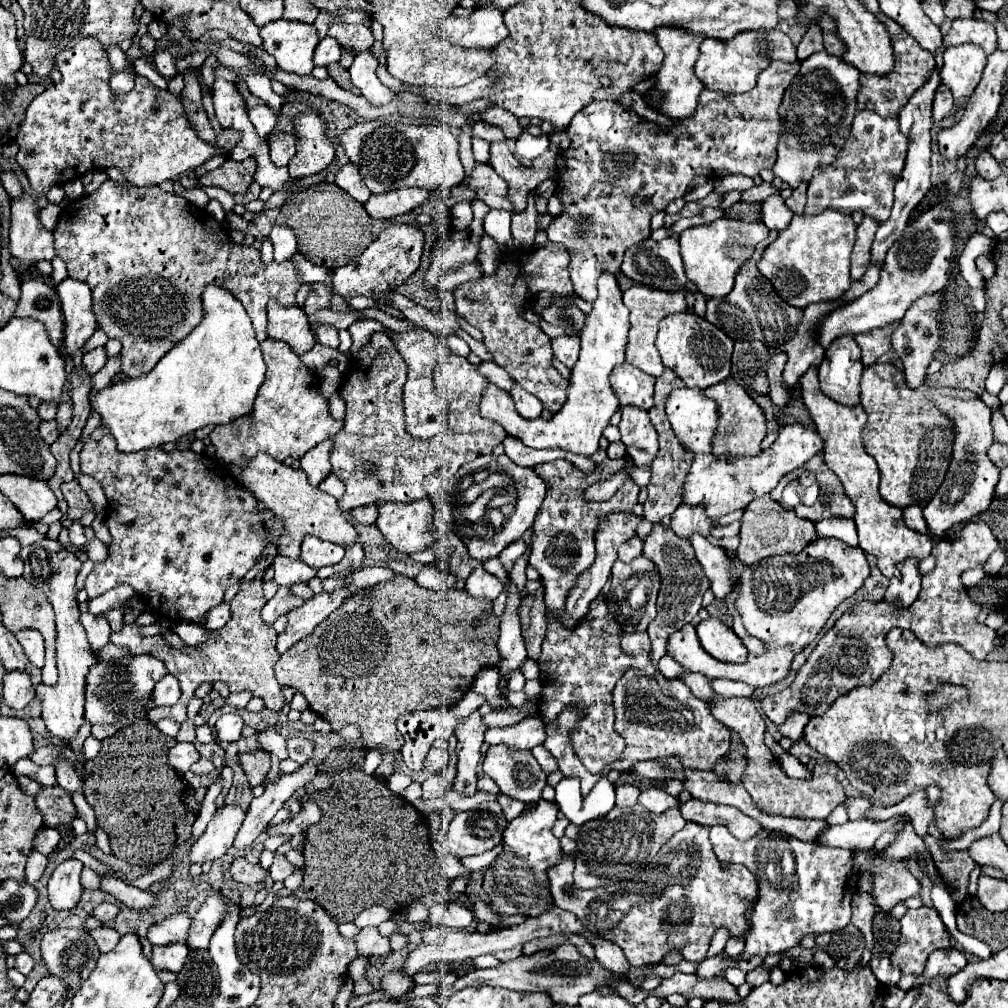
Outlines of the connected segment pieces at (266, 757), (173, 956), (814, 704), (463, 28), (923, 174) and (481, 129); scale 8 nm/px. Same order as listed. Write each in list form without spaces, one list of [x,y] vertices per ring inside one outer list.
[[[266,750],[244,752],[238,756],[238,762],[240,762],[240,766],[242,766],[252,788],[266,780],[266,774],[270,770],[270,754]]]
[[[166,944],[166,946],[154,946],[152,950],[152,966],[156,970],[170,970],[180,972],[188,956],[186,944]]]
[[[966,524],[960,540],[948,542],[940,540],[932,548],[932,556],[938,560],[936,568],[922,578],[918,600],[910,608],[902,608],[892,602],[858,602],[852,610],[842,614],[842,618],[828,630],[818,646],[812,650],[810,658],[800,668],[796,680],[786,690],[772,696],[762,698],[762,710],[776,726],[784,724],[792,712],[804,712],[810,718],[822,716],[842,694],[858,688],[872,686],[890,666],[892,650],[886,646],[886,634],[892,628],[910,630],[916,638],[928,648],[938,648],[948,642],[962,646],[978,660],[986,660],[986,656],[994,648],[996,630],[986,624],[978,624],[976,616],[980,605],[972,602],[960,574],[968,568],[984,566],[988,556],[998,548],[998,542],[986,524]]]
[[[488,4],[476,8],[466,18],[454,18],[442,22],[442,34],[450,38],[454,44],[462,48],[494,48],[500,40],[504,40],[510,30],[502,20],[504,10]]]
[[[934,70],[930,74],[930,78],[926,80],[924,86],[920,86],[908,100],[908,104],[902,108],[898,120],[900,120],[900,132],[904,132],[910,140],[908,144],[908,156],[906,156],[906,166],[896,182],[896,200],[892,206],[892,214],[886,222],[880,224],[880,228],[876,230],[874,236],[874,244],[872,244],[872,262],[876,264],[884,264],[884,256],[888,252],[888,248],[896,242],[896,238],[902,234],[904,226],[908,224],[908,216],[910,212],[916,208],[916,204],[926,196],[926,192],[930,190],[930,128],[932,128],[932,100],[934,100],[934,92],[940,86],[940,76]]]
[[[476,122],[472,126],[472,136],[482,138],[486,142],[502,142],[504,140],[502,130],[498,126],[492,126],[492,124],[486,124],[486,122]]]

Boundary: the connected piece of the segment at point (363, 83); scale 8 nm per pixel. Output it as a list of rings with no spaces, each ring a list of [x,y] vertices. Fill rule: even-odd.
[[[360,52],[356,54],[352,66],[350,66],[350,74],[352,74],[352,84],[360,90],[360,94],[374,106],[384,106],[388,104],[394,94],[390,88],[386,88],[378,76],[376,76],[376,68],[378,68],[378,60],[370,54],[370,52]]]

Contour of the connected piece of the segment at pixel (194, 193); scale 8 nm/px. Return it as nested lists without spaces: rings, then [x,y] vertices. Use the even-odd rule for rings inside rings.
[[[174,182],[174,190],[176,190],[176,194],[180,194],[180,196],[184,196],[190,204],[194,204],[194,206],[198,206],[198,208],[206,208],[208,206],[208,202],[210,202],[210,198],[206,196],[206,192],[202,190],[202,188],[184,188],[180,182]]]

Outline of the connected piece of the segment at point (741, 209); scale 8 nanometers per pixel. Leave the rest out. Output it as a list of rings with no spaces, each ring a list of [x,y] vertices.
[[[736,202],[726,210],[726,218],[738,218],[742,222],[760,222],[760,204]]]

